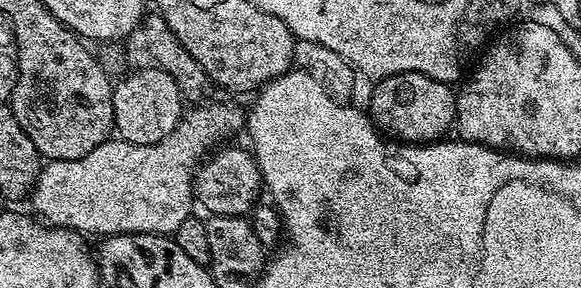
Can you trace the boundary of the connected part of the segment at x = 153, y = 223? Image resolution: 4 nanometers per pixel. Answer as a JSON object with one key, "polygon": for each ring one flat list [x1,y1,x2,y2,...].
{"polygon":[[201,104,182,113,171,136,159,144,136,146,110,140,79,160,46,161,33,185,32,213,40,221,76,230,82,236,97,234,163,234,172,236,191,216,195,195,193,179,203,159,233,134,237,114,229,106]]}

